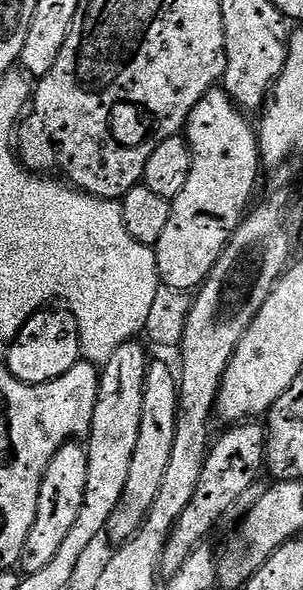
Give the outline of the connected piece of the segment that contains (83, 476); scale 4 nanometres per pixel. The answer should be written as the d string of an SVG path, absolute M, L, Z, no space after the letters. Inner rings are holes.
M68 442L52 458L48 470L44 474L44 482L40 486L40 500L36 502L36 518L32 522L32 528L28 530L28 538L24 538L24 550L20 561L21 571L25 574L37 574L52 557L60 550L64 537L72 530L76 518L80 514L80 505L84 503L84 485L88 482L88 458L85 447L78 442Z

